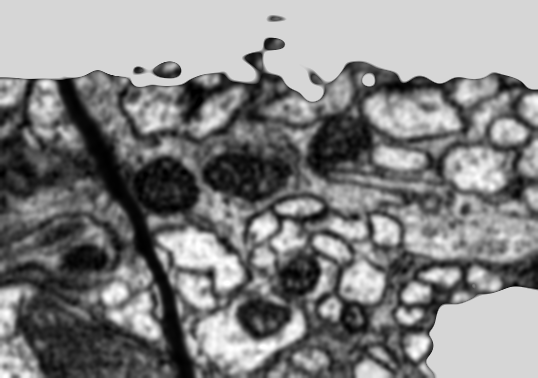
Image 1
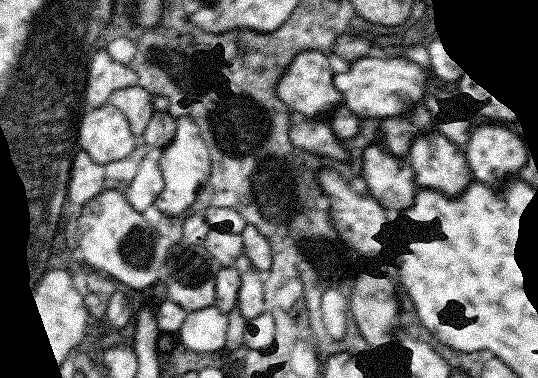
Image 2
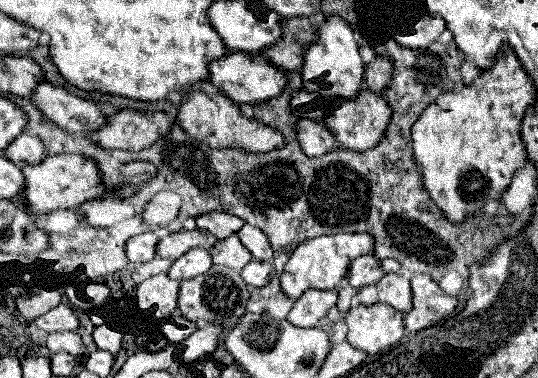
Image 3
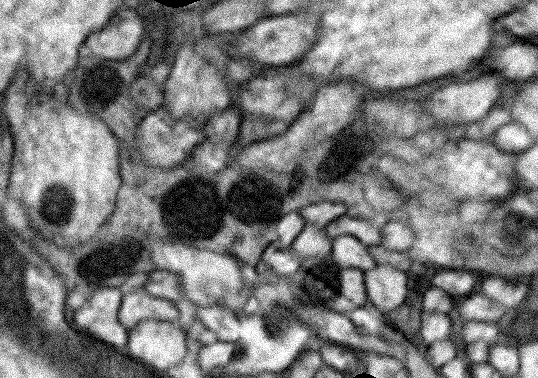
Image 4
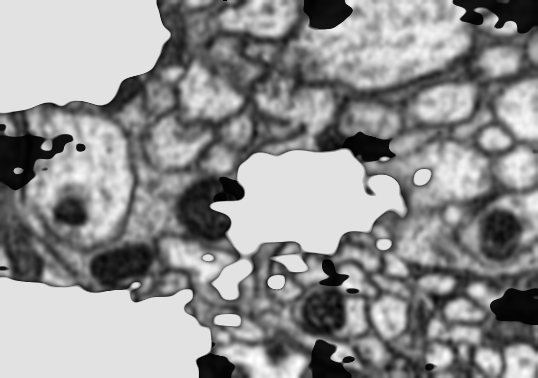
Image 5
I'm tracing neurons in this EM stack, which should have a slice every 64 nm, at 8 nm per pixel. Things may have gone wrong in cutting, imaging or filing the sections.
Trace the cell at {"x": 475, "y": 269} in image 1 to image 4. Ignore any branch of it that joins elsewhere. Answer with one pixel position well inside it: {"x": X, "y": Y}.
{"x": 499, "y": 290}

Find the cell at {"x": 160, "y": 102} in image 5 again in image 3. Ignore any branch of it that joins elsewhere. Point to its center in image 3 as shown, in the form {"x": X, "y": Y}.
{"x": 377, "y": 73}

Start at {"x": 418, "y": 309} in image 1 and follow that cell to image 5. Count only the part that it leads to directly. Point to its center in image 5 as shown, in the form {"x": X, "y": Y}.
{"x": 440, "y": 358}

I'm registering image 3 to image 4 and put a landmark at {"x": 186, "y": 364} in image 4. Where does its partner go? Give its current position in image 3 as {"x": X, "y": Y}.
{"x": 345, "y": 351}

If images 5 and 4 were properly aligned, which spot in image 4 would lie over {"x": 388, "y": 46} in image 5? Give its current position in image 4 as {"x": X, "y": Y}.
{"x": 403, "y": 46}

